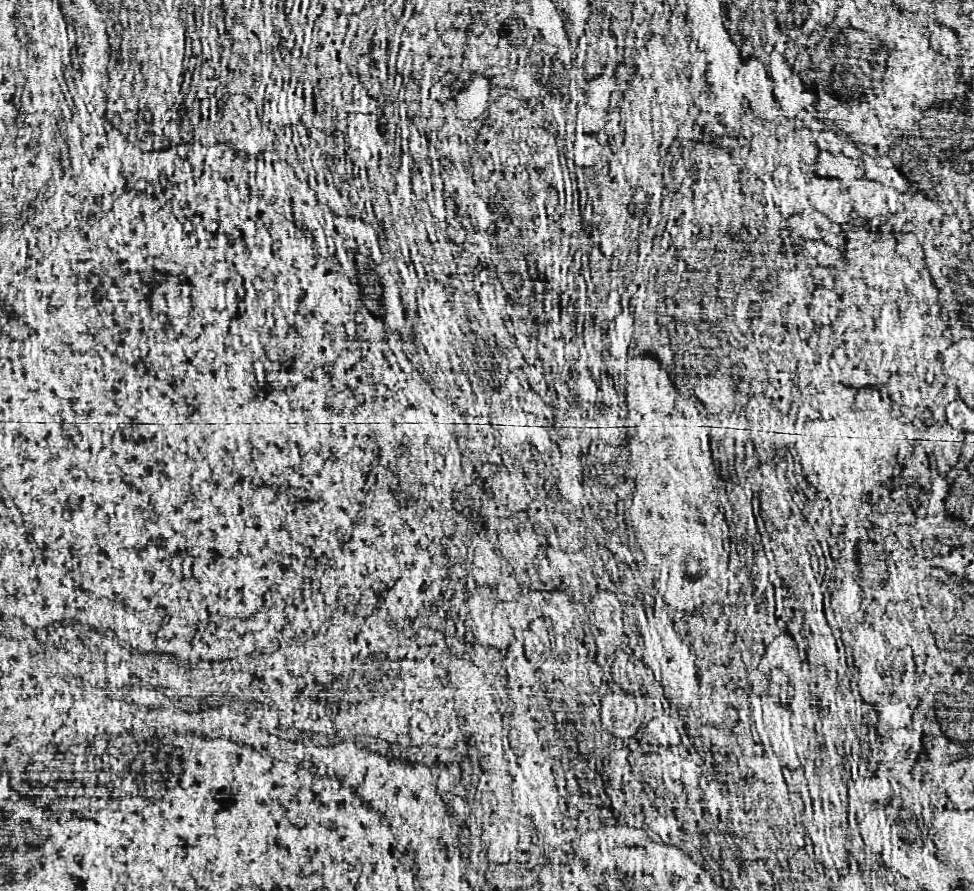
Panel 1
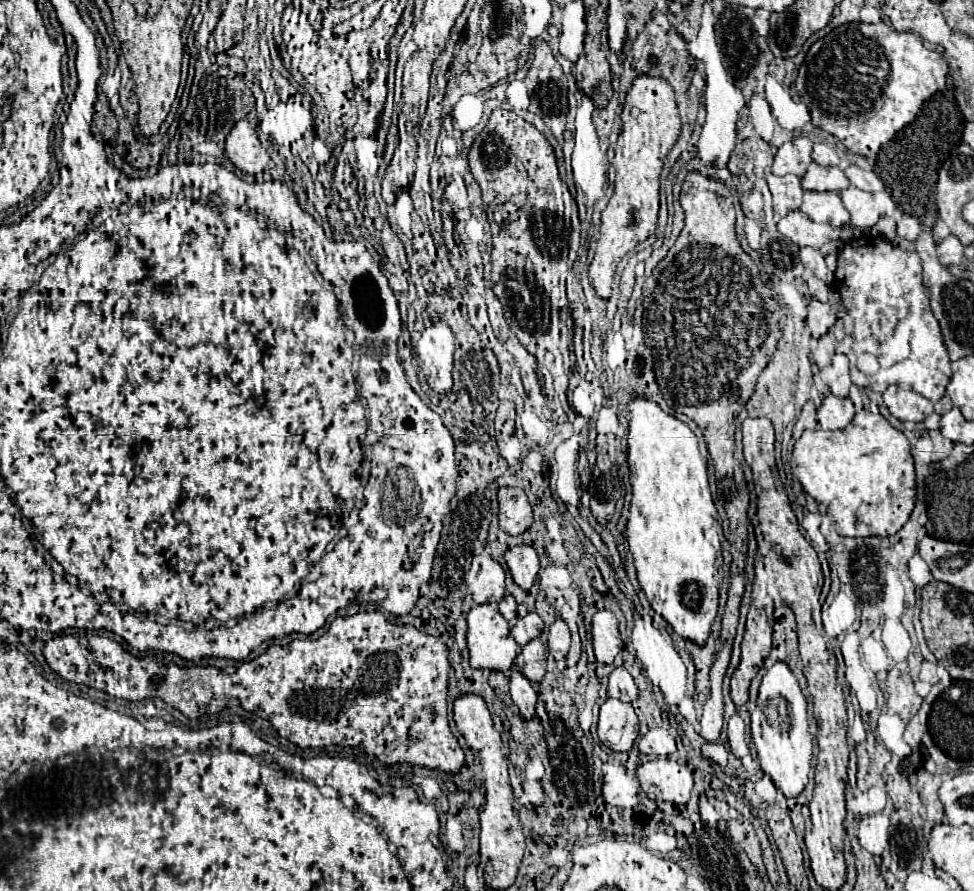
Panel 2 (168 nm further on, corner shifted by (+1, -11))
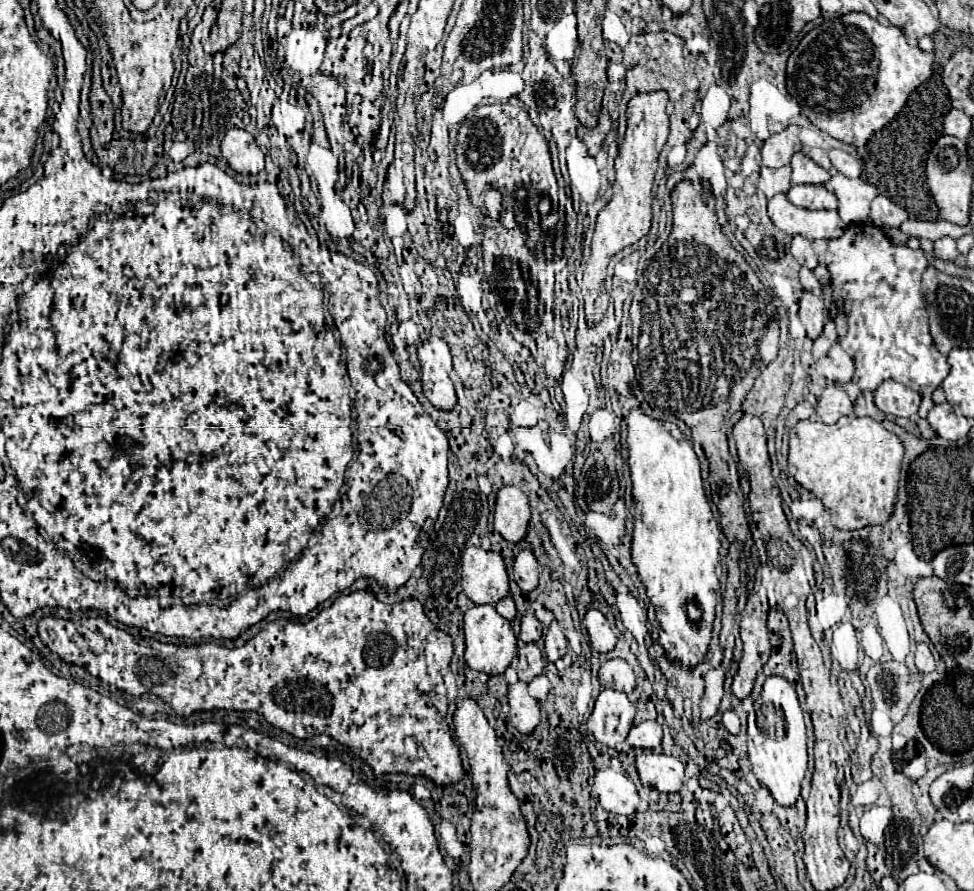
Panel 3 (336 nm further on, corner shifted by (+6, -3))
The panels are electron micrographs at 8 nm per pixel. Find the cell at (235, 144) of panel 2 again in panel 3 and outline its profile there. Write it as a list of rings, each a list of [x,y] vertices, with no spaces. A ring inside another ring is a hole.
[[[233,127],[221,141],[221,153],[229,167],[241,175],[257,175],[265,167],[265,155],[257,147],[251,133],[241,127]]]

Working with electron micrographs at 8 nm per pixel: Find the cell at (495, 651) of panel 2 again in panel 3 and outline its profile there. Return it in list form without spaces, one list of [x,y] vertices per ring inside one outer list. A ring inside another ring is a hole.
[[[473,605],[471,609],[467,609],[463,631],[465,631],[465,661],[475,671],[499,675],[517,655],[517,637],[511,629],[511,623],[505,617],[501,617],[493,605]]]

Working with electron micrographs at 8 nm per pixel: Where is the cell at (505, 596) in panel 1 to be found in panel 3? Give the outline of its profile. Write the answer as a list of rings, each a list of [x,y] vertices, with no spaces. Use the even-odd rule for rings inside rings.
[[[503,597],[495,607],[497,607],[497,613],[501,613],[501,615],[503,615],[505,619],[509,619],[509,621],[513,621],[515,615],[517,615],[517,611],[515,611],[515,603],[513,603],[511,597]]]

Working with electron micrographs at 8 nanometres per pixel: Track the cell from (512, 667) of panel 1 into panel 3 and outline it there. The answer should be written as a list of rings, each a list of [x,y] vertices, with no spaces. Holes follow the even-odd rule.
[[[517,681],[509,685],[509,721],[519,733],[531,733],[539,723],[539,703],[527,693],[527,683]]]

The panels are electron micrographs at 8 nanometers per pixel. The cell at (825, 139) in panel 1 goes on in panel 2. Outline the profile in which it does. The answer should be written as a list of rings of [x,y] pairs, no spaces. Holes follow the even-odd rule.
[[[816,143],[814,145],[814,151],[812,151],[812,159],[820,165],[830,165],[830,167],[836,167],[838,165],[838,153],[830,147],[830,145],[824,145],[824,143]]]

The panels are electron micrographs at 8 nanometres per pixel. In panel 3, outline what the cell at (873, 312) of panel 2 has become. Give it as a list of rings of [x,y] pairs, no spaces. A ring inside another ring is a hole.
[[[849,225],[839,239],[829,241],[827,267],[831,273],[833,301],[849,321],[849,331],[839,345],[855,361],[853,383],[859,385],[861,391],[875,391],[881,381],[895,379],[921,395],[931,395],[949,375],[949,365],[933,345],[929,333],[929,315],[921,291],[921,275],[927,265],[929,263],[921,249],[913,251],[907,245],[895,245],[883,233],[869,229],[869,225]]]

